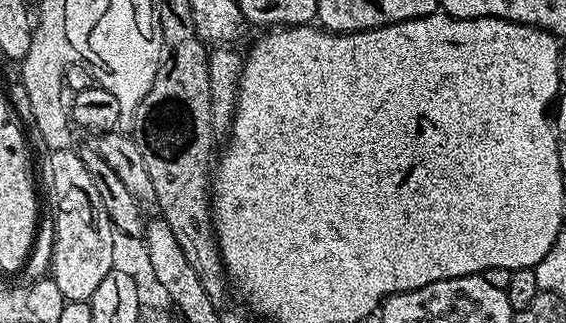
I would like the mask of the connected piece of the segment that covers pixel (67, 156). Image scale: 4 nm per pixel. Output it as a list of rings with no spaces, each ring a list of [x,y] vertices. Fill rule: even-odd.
[[[74,149],[52,150],[47,158],[47,194],[55,209],[55,243],[51,246],[50,277],[68,302],[90,302],[101,280],[112,269],[113,234],[105,205]]]

